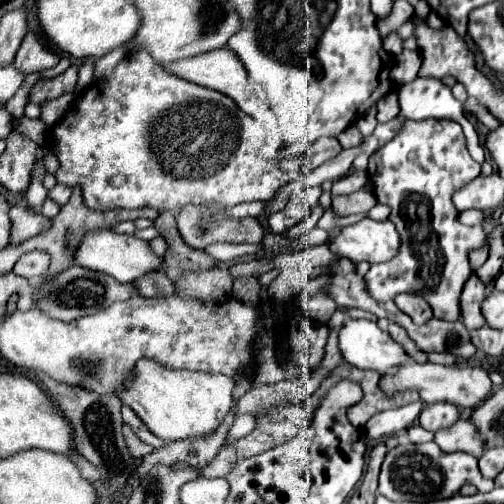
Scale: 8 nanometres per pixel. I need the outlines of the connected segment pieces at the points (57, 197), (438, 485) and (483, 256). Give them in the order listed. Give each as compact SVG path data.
M57 184L55 188L49 190L49 200L53 200L59 206L65 206L65 202L69 200L69 196L71 196L71 188L61 186L61 184Z
M435 442L425 444L397 444L393 450L387 452L381 474L379 474L379 494L385 494L389 500L409 500L415 496L427 496L427 500L433 498L449 498L453 492L461 488L465 482L473 482L480 486L479 480L483 480L478 466L478 460L465 452L443 452Z
M485 240L484 245L481 248L477 248L477 250L473 250L471 254L469 254L469 262L471 262L471 266L473 268L479 268L488 258L489 254L489 243L488 240Z

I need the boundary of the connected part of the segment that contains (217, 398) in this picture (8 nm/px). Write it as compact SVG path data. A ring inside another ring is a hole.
M139 360L133 372L133 380L117 392L117 396L127 404L145 426L163 440L181 440L195 438L213 432L227 410L233 404L231 392L235 382L229 376L211 374L211 372L191 372L191 370L171 370L157 360Z

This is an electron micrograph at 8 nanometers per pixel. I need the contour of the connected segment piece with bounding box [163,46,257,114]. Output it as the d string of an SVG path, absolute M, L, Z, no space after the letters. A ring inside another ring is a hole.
M219 48L219 50L213 50L213 52L203 52L201 56L191 56L189 60L177 60L173 64L163 64L163 68L167 72L173 72L177 76L181 76L183 80L189 80L193 84L199 84L199 86L205 86L205 88L211 88L211 90L217 90L229 98L235 100L235 104L245 112L245 114L251 114L251 110L257 106L257 98L255 94L251 92L251 86L247 82L247 72L245 68L241 66L241 60L237 58L237 54L231 50L231 48Z

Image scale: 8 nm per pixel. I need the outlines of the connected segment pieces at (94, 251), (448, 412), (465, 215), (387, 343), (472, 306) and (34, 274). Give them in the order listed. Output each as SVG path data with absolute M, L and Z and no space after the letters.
M97 230L87 234L75 252L75 260L79 266L109 274L119 282L135 282L137 278L149 272L163 270L163 258L155 256L147 240L139 240L137 236L121 236L121 234L115 234L113 230Z
M449 402L429 404L419 414L419 424L431 432L437 432L441 428L449 428L457 420L459 420L459 410L457 410L457 406L453 406Z
M465 210L459 214L459 220L467 226L473 226L473 224L481 224L485 220L485 212L483 210Z
M347 320L339 330L339 352L349 364L379 372L389 372L389 368L393 370L411 360L405 350L371 320Z
M471 274L461 294L461 320L469 330L485 326L485 318L481 316L481 304L485 296L487 296L487 288L481 284L481 280L475 274Z
M27 252L23 254L17 264L13 266L13 272L27 278L27 280L35 280L39 276L43 276L49 268L49 256L45 252Z

